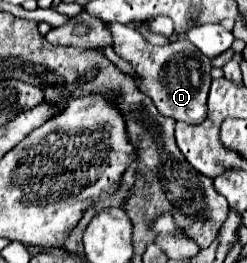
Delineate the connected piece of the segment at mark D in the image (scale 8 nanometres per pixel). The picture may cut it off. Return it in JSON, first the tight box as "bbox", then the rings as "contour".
{"bbox":[109,24,211,124],"contour":[[[109,24],[109,30],[113,32],[113,50],[127,60],[139,80],[141,92],[149,94],[153,104],[163,116],[169,116],[177,122],[187,124],[201,124],[207,118],[207,94],[211,86],[211,60],[201,56],[193,44],[187,40],[175,40],[167,46],[155,46],[149,44],[135,28],[125,24]]]}

